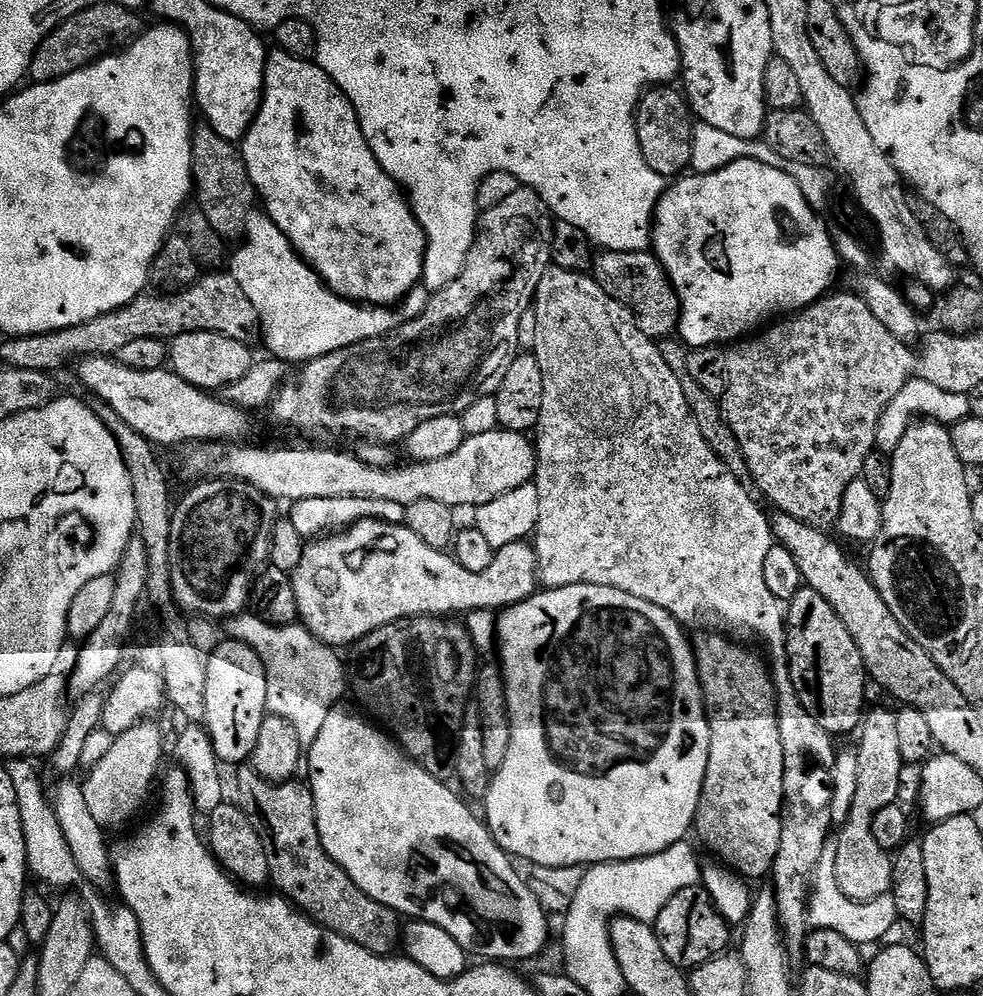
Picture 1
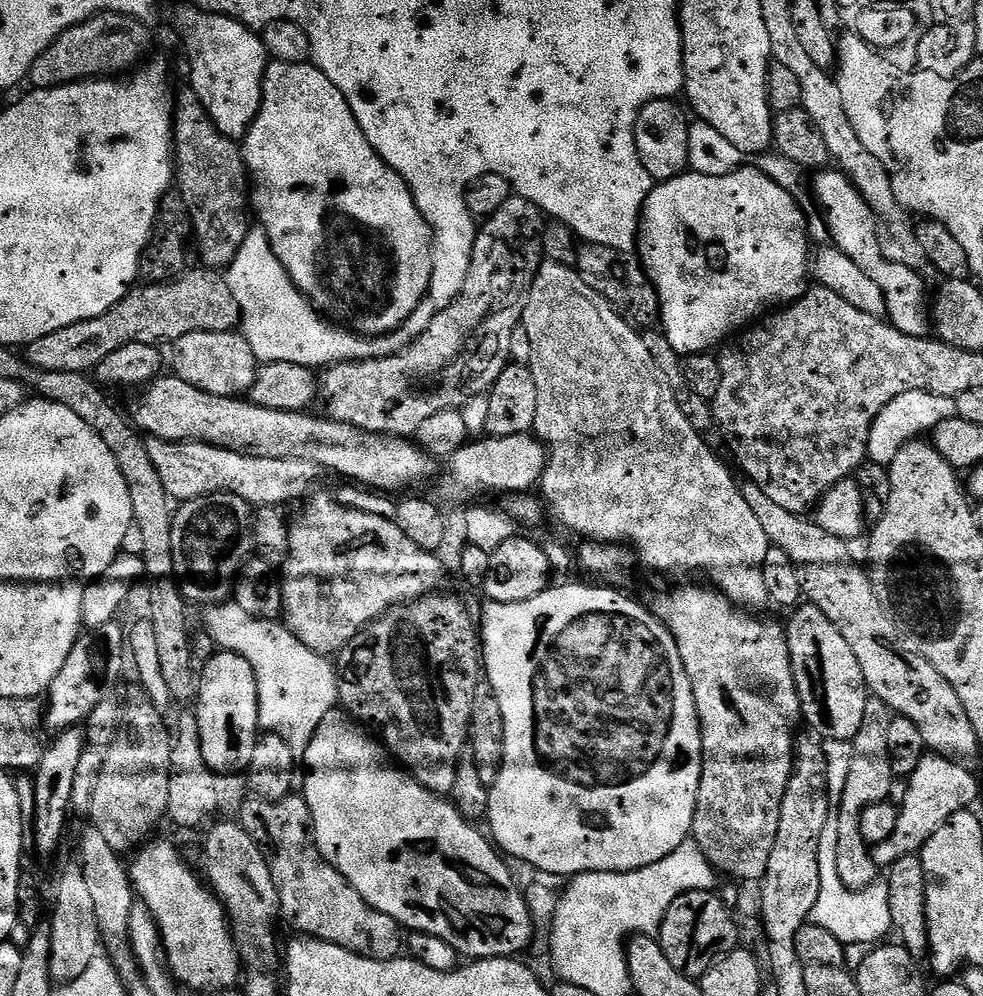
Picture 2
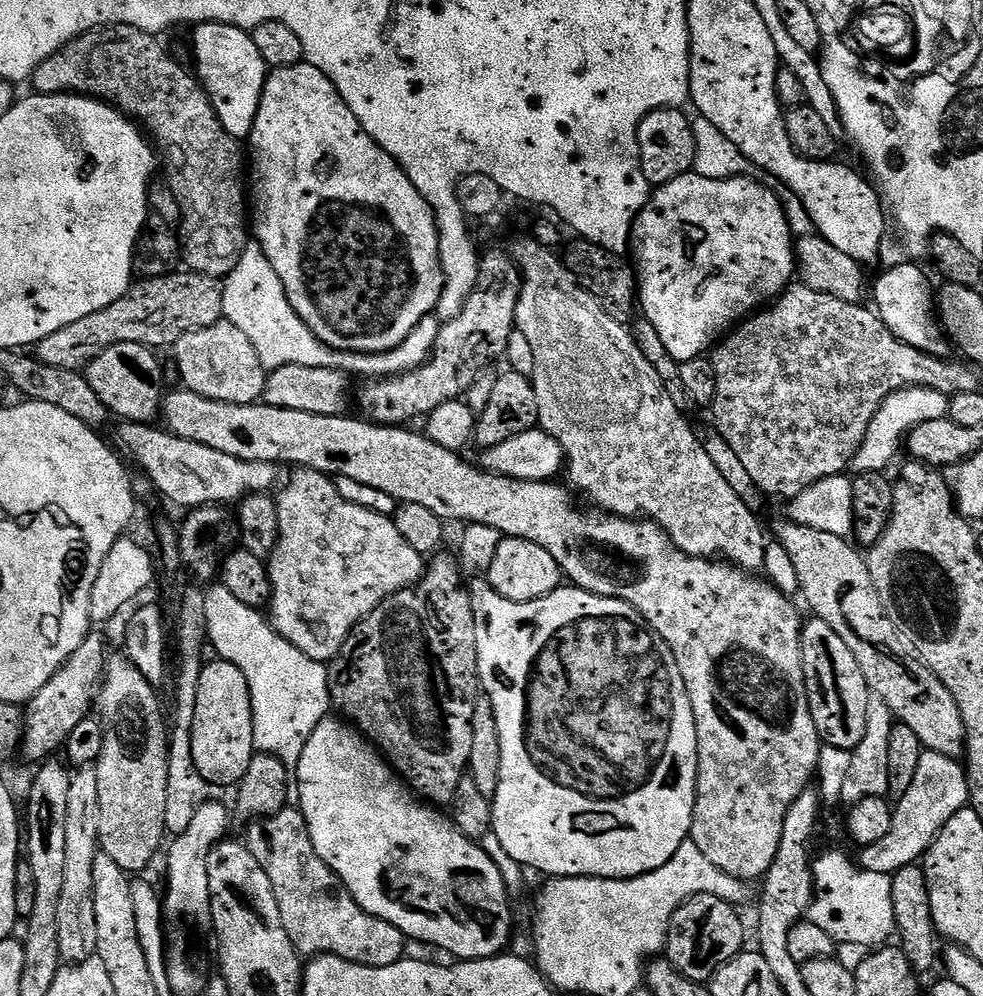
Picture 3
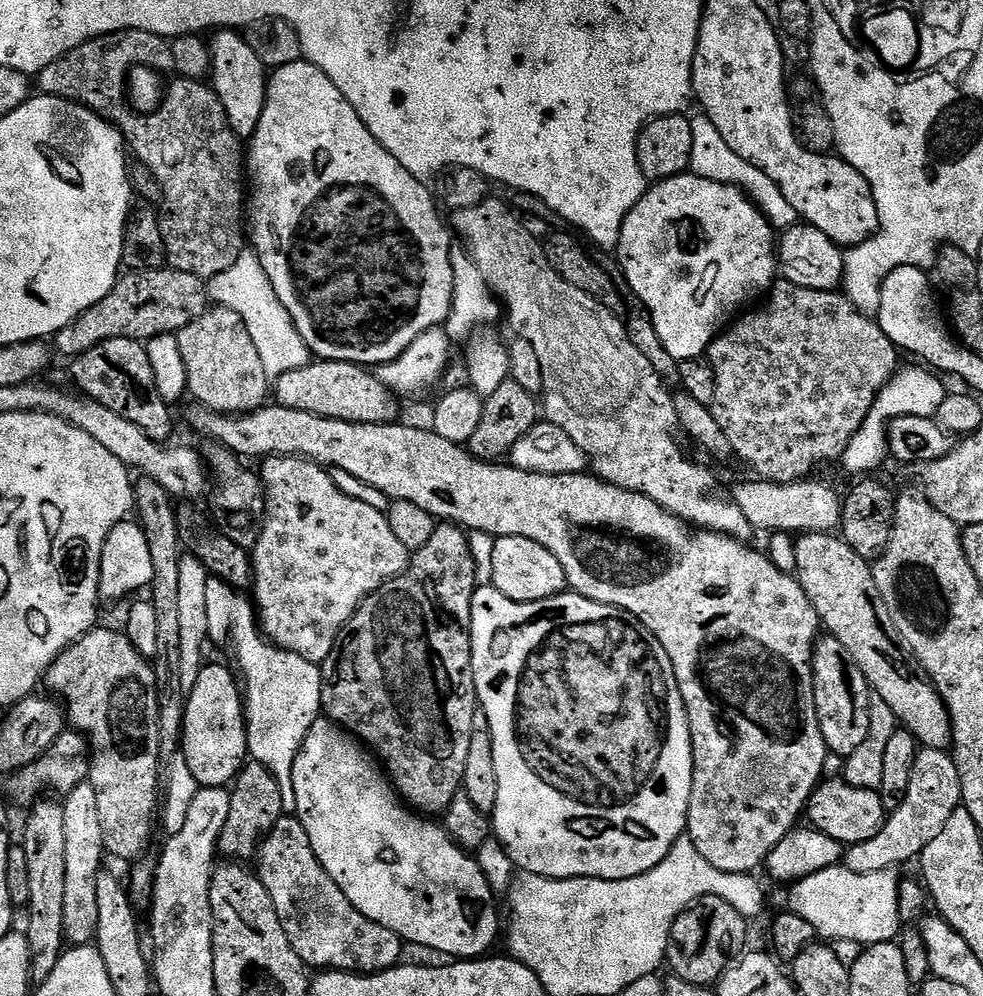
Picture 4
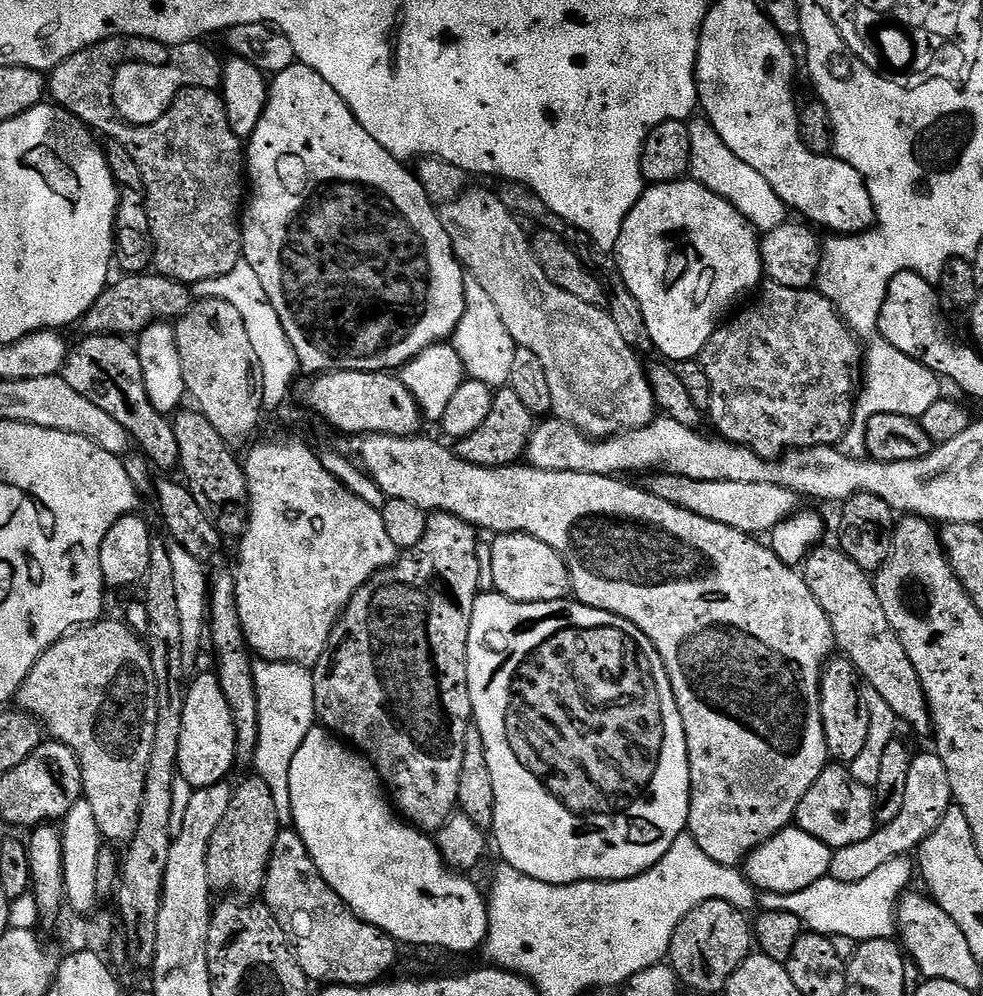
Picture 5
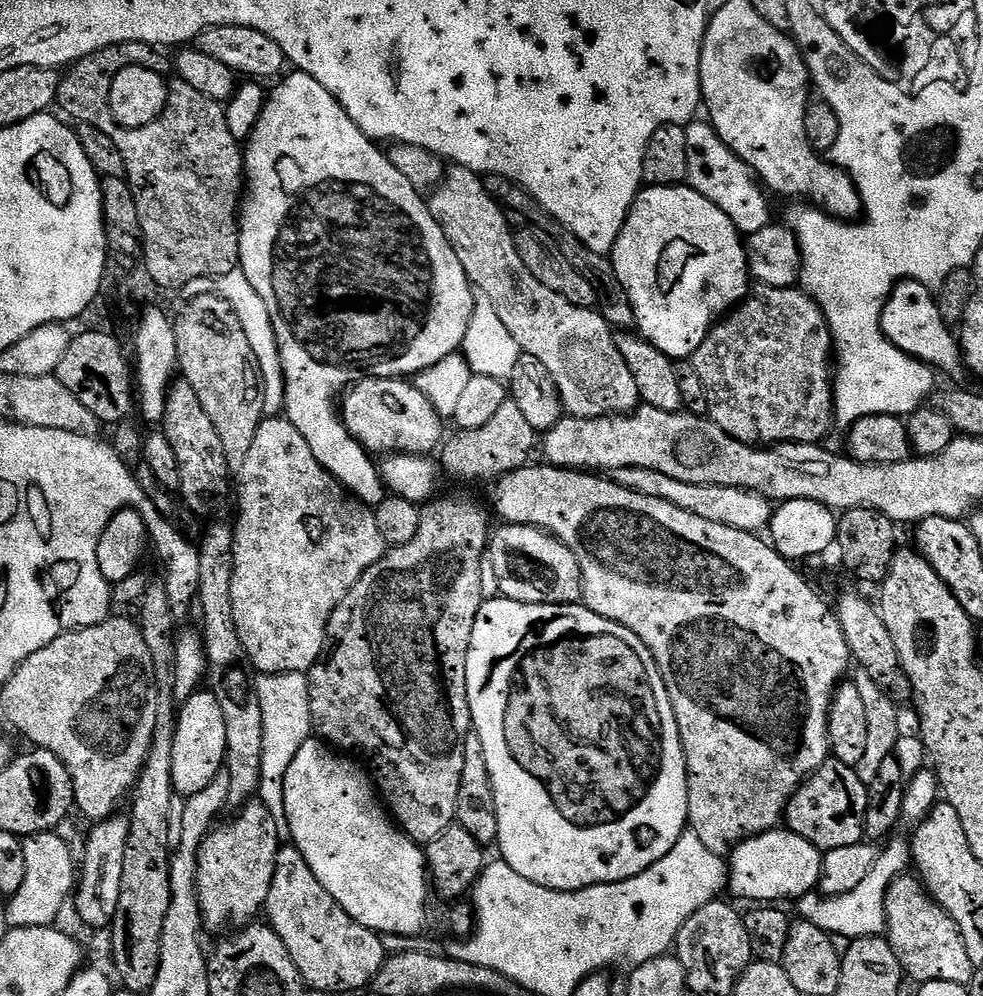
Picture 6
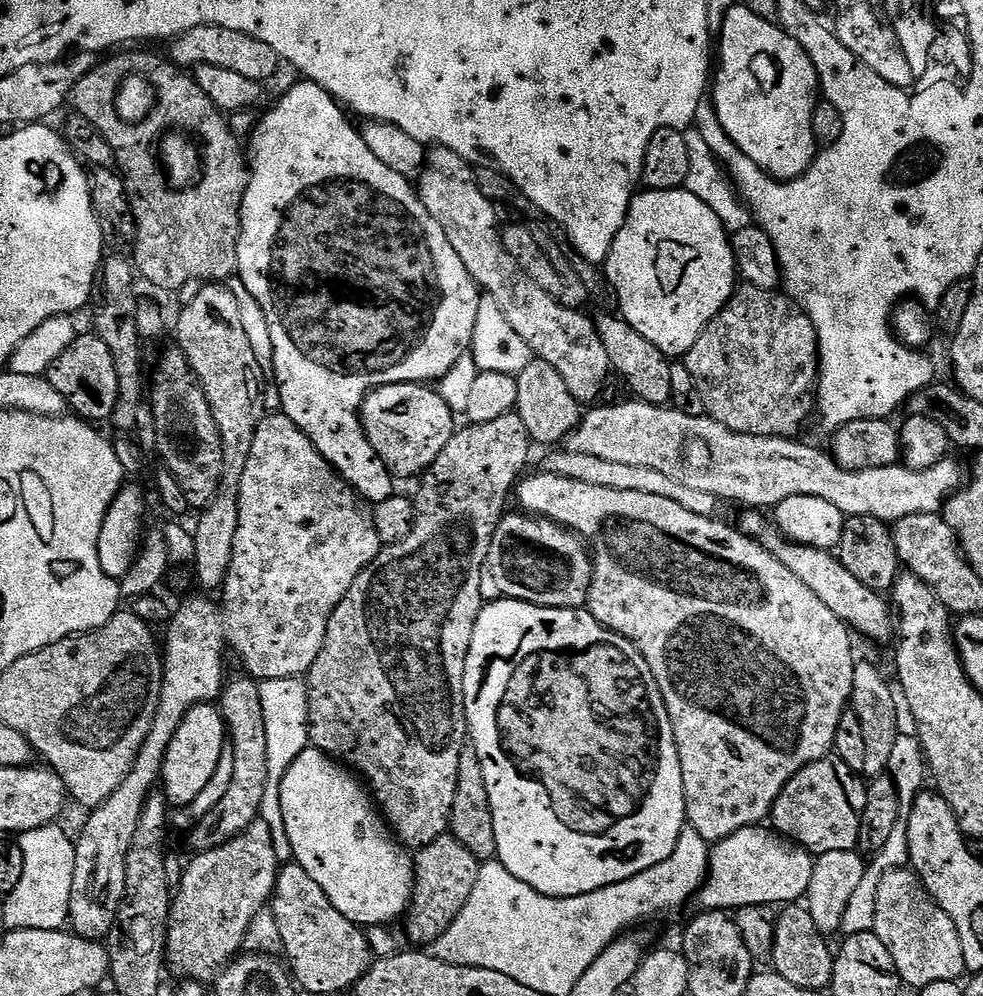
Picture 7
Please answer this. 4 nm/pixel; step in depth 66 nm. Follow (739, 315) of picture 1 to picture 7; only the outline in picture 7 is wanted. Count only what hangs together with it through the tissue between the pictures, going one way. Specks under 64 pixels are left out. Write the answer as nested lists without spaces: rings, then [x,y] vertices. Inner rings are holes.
[[[685,187],[644,190],[633,196],[626,222],[614,238],[614,246],[602,265],[602,271],[608,275],[616,291],[619,315],[634,326],[646,342],[654,342],[654,346],[669,358],[687,356],[702,330],[706,330],[708,323],[723,310],[738,287],[738,269],[730,233],[710,206]]]

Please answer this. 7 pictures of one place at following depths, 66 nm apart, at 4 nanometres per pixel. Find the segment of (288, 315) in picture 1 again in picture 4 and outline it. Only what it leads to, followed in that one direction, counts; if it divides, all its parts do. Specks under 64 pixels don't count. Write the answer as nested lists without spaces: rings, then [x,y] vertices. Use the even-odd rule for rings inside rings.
[[[245,250],[229,270],[209,277],[206,287],[209,299],[215,305],[234,310],[245,322],[270,380],[305,368],[313,359],[312,351],[306,346],[306,342],[302,342],[302,334],[298,334],[290,314],[286,313],[286,308],[279,301],[278,294],[275,293],[274,286],[270,285],[270,278],[266,278],[266,270],[262,270],[262,262],[255,252]]]

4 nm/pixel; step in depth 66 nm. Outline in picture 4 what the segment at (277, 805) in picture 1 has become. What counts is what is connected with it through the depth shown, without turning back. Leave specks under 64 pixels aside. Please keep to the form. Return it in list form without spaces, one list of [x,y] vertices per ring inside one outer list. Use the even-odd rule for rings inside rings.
[[[295,815],[281,816],[260,841],[254,871],[266,886],[270,902],[274,902],[282,930],[286,938],[290,938],[290,946],[294,946],[294,954],[298,954],[309,969],[371,974],[385,972],[401,963],[405,941],[394,934],[394,930],[386,930],[386,926],[366,918],[366,914],[338,890],[338,882],[334,882],[322,862],[318,862],[306,826],[302,826]]]

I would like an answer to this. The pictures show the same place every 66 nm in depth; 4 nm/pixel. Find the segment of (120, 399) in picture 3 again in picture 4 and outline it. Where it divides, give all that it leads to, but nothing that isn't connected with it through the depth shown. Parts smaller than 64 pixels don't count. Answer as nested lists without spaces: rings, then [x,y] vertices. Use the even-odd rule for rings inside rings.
[[[130,338],[107,340],[94,346],[94,350],[86,350],[86,354],[75,357],[71,364],[72,376],[87,399],[106,406],[106,410],[114,410],[114,414],[122,414],[126,422],[134,422],[134,426],[146,430],[154,442],[162,444],[173,439],[173,409],[159,396],[150,357],[141,341]]]

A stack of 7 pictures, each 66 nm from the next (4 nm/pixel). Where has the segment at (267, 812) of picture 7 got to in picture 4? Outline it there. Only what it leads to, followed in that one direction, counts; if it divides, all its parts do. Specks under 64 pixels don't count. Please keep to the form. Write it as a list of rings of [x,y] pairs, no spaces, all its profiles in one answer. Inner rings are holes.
[[[209,577],[206,584],[206,599],[207,599],[207,615],[208,615],[208,630],[209,639],[215,643],[222,642],[229,638],[238,662],[237,669],[239,670],[242,684],[244,687],[244,721],[248,724],[248,755],[253,761],[262,766],[266,766],[266,770],[270,770],[270,774],[274,774],[274,778],[278,778],[278,790],[282,790],[282,806],[285,813],[292,814],[296,810],[296,799],[294,798],[294,762],[298,758],[298,754],[302,750],[302,742],[306,742],[306,734],[310,734],[310,726],[314,726],[316,720],[321,719],[322,709],[320,707],[321,702],[321,667],[314,663],[311,663],[308,659],[302,658],[301,655],[294,654],[290,651],[284,651],[280,647],[272,643],[262,632],[259,630],[258,618],[255,614],[255,607],[253,603],[243,597],[243,593],[240,593],[237,589],[229,586],[223,579],[217,577]]]

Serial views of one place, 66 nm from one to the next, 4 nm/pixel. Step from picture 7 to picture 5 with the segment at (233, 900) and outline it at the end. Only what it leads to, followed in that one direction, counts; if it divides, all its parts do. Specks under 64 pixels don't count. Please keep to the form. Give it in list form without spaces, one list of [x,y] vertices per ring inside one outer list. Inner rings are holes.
[[[252,774],[249,780],[242,781],[240,785],[237,783],[226,810],[226,818],[218,822],[218,830],[214,830],[214,838],[210,838],[208,843],[206,870],[213,889],[229,888],[232,891],[229,893],[255,897],[263,889],[272,847],[281,831],[270,786],[266,786],[258,774]]]

